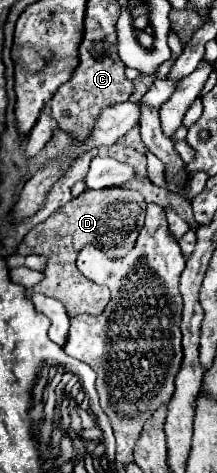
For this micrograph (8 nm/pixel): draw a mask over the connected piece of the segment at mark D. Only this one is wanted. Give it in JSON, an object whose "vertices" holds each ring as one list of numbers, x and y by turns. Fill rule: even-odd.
{"vertices":[[103,188,103,190,85,190,79,198,73,198,63,206,63,210,55,212,51,218,43,220,23,238,17,252,21,256,27,254,45,254,49,258,47,268,43,270,45,278,33,286,33,292,59,298,69,318,77,314,101,314,109,302,107,286,99,286,91,280,81,280,81,272,75,264,77,254,85,244,95,244,101,250,131,250,135,246,135,238,143,228,143,210,145,200,137,190,127,188]]}

